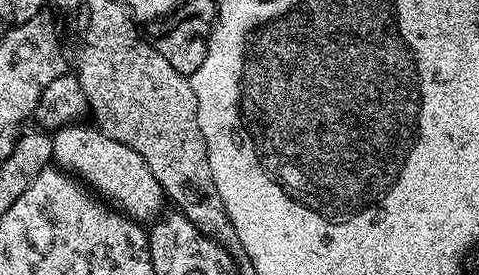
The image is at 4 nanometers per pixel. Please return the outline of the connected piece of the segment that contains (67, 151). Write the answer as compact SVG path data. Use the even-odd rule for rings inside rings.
M77 121L59 128L52 135L52 157L55 166L83 181L101 200L119 209L129 219L155 220L165 210L166 196L154 173L150 173L146 161L142 161L142 157L134 153L134 149L114 141L95 126L92 128L83 127L84 125Z

